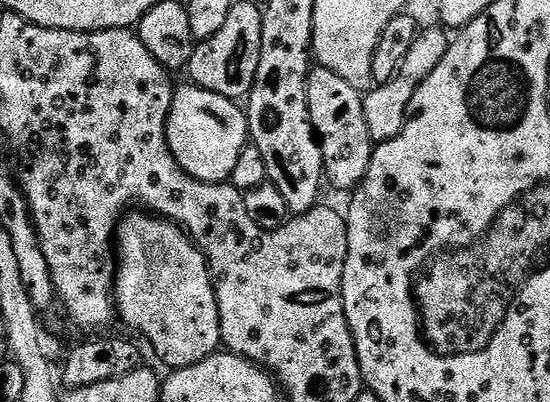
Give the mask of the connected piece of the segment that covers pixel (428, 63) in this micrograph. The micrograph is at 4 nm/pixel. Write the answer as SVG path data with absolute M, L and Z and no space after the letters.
M421 28L410 51L406 54L402 67L398 67L398 75L394 75L394 79L390 79L390 83L376 85L363 94L366 127L370 127L373 142L389 141L399 135L402 127L408 121L408 108L410 99L414 99L414 91L418 91L418 87L422 87L422 83L434 71L434 67L438 67L438 63L442 63L442 58L445 57L448 50L450 33L447 28L439 28Z

